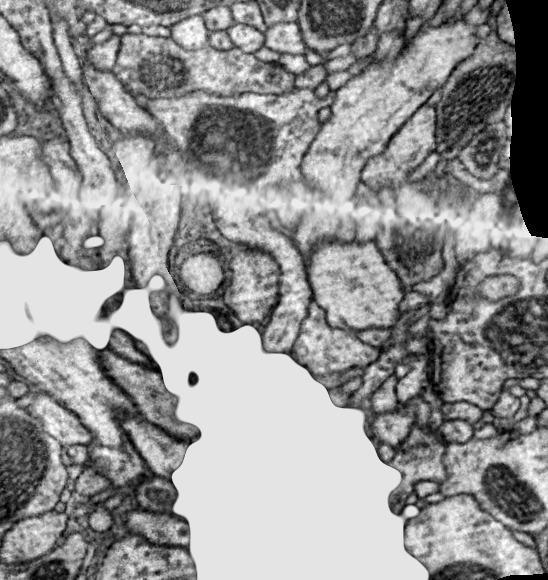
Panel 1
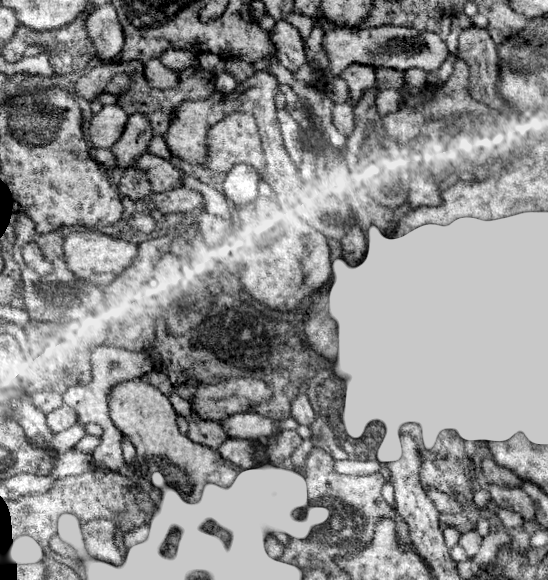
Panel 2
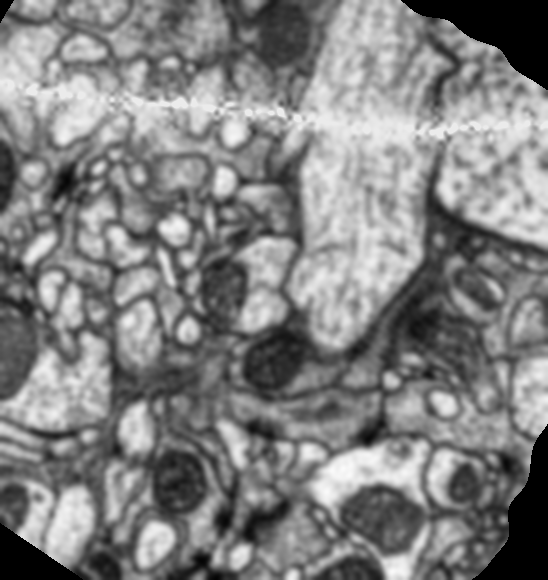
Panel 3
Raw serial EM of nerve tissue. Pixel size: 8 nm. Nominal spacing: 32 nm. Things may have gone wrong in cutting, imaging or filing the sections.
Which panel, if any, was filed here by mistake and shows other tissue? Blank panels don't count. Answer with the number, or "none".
1

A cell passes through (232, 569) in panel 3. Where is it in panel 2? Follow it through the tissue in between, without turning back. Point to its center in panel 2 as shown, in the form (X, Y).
(58, 420)

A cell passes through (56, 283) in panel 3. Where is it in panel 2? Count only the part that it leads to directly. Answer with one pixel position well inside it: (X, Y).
(107, 125)

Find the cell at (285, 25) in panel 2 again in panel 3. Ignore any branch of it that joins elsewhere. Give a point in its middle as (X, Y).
(64, 127)

